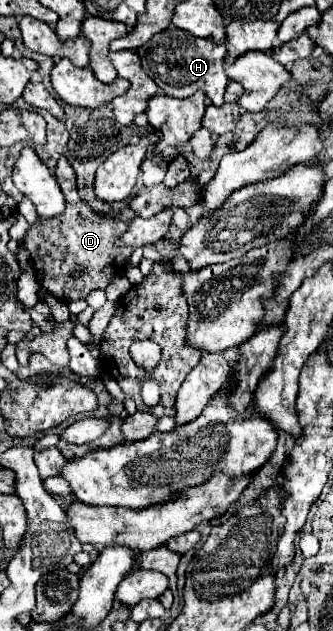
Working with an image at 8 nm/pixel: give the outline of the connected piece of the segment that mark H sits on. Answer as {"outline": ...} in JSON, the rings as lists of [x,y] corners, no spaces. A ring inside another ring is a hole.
{"outline":[[[170,25],[164,33],[158,33],[148,43],[144,43],[136,53],[142,59],[142,67],[158,83],[164,95],[192,97],[196,91],[204,91],[212,101],[212,105],[222,107],[224,91],[230,81],[224,73],[224,57],[226,57],[224,49],[226,47],[216,45],[214,39],[200,39]],[[172,49],[178,49],[178,55],[172,55]]]}

